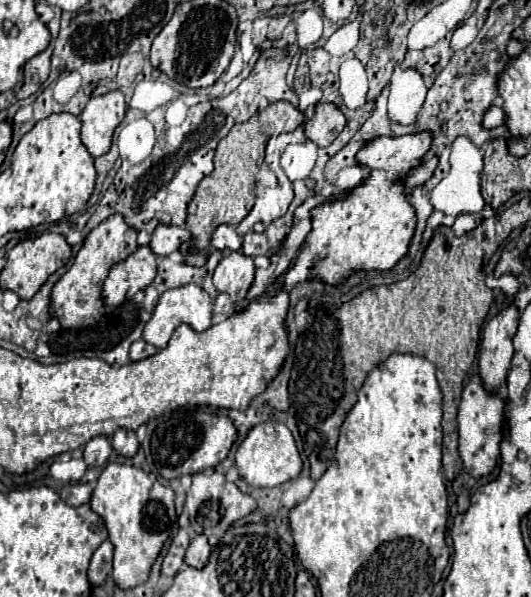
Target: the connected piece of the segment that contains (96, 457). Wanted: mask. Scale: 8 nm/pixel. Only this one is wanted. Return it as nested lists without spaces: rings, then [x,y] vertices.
[[[100,435],[100,437],[94,437],[86,443],[84,447],[84,461],[88,467],[104,467],[108,457],[112,453],[112,445],[110,445],[110,439]]]

